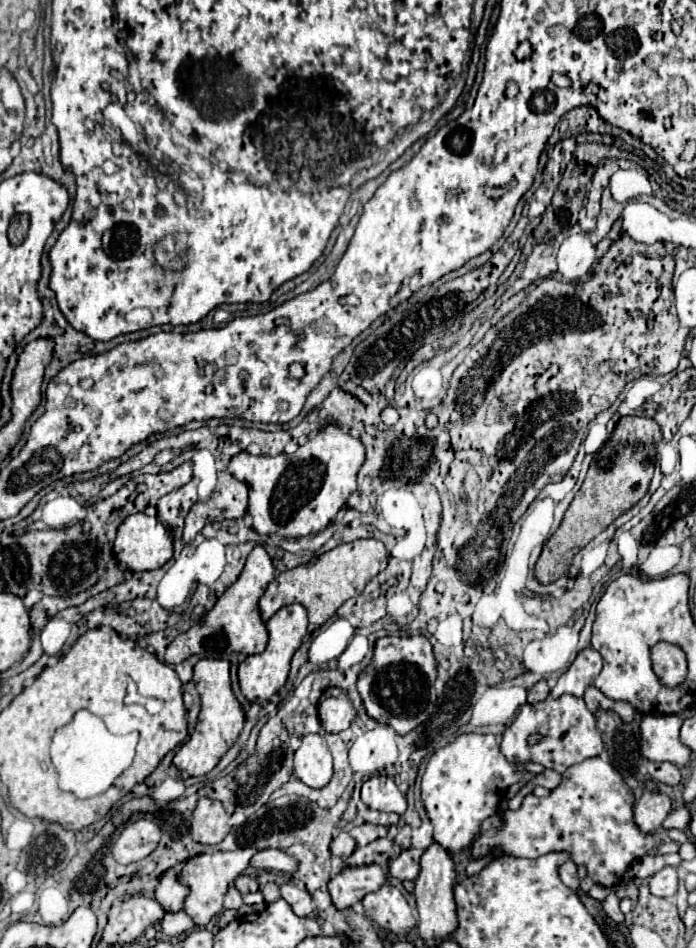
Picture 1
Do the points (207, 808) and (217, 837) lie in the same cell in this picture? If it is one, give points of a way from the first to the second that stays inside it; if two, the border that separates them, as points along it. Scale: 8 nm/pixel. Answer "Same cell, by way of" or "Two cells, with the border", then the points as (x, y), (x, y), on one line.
Same cell, by way of (203, 826)

